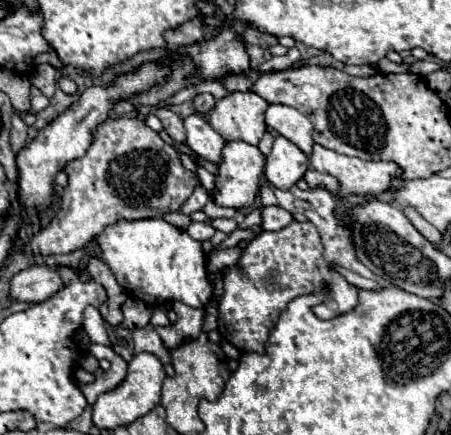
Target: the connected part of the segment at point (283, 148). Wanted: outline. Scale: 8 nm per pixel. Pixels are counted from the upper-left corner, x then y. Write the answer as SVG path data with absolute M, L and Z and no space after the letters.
M277 136L271 148L271 154L265 160L265 178L279 190L289 190L295 186L307 172L307 156L283 136Z

